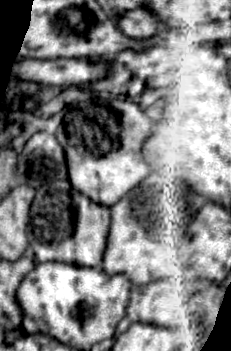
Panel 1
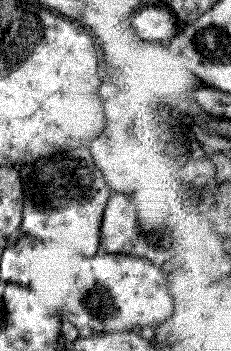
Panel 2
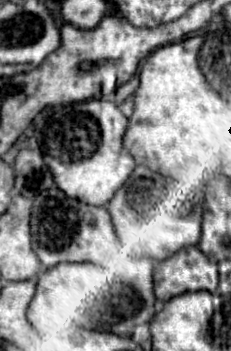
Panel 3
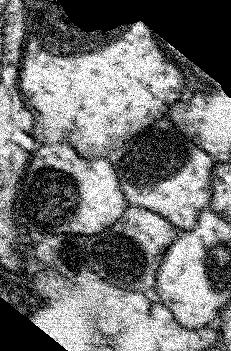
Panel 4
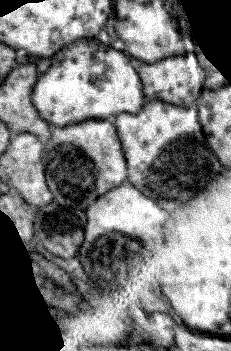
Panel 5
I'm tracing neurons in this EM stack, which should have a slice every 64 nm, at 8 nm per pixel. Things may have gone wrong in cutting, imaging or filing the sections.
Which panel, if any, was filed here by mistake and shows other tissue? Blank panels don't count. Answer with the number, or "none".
none

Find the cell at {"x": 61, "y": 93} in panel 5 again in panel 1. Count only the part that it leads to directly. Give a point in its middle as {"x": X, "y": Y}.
{"x": 79, "y": 306}

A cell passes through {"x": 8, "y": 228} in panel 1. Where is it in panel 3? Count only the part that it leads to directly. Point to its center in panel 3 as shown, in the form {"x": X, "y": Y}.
{"x": 7, "y": 247}

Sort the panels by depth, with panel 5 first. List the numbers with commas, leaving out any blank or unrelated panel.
5, 1, 2, 4, 3

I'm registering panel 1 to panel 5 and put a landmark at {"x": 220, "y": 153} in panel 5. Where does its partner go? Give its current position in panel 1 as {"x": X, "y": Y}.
{"x": 204, "y": 215}

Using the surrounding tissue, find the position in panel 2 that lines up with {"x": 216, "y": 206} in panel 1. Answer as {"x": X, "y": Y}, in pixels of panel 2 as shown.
{"x": 5, "y": 169}

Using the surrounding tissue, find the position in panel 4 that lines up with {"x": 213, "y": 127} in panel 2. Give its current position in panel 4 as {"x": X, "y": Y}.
{"x": 6, "y": 231}

